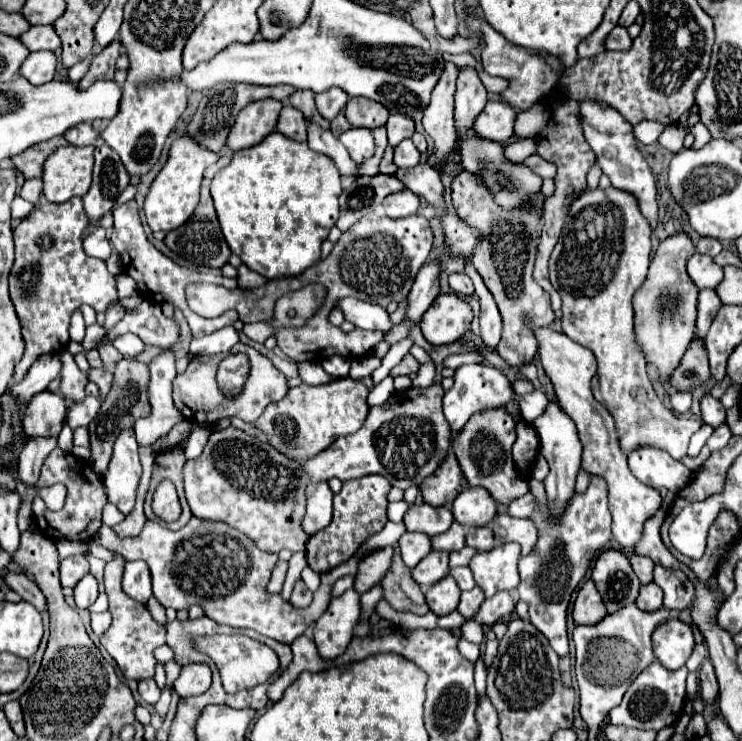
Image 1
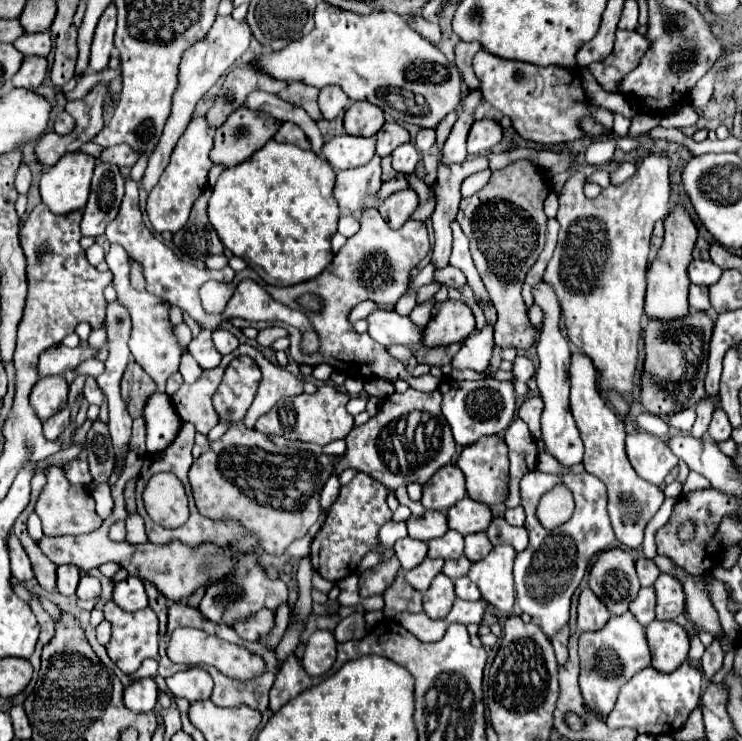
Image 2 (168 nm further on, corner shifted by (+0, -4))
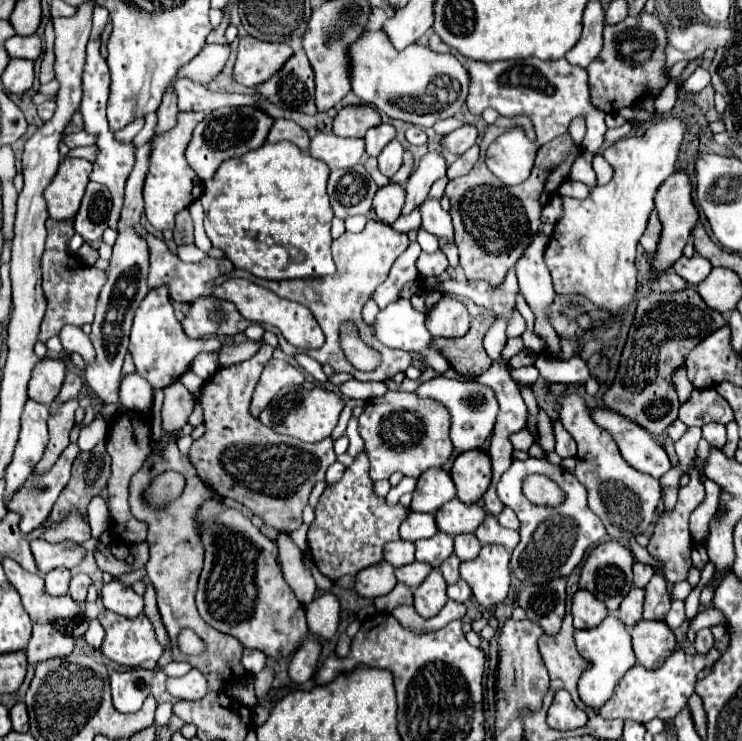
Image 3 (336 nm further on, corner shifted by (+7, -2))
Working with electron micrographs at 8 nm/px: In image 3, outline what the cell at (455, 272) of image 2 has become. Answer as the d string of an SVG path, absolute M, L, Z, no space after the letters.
M440 250L434 252L434 254L422 252L416 264L418 264L418 272L422 276L440 276L442 272L448 270L448 260Z

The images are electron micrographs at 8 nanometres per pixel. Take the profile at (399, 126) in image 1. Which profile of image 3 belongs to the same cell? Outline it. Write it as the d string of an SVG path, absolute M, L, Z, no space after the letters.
M380 124L376 128L370 128L364 136L366 140L366 154L368 156L378 156L382 148L396 138L396 128L392 124Z

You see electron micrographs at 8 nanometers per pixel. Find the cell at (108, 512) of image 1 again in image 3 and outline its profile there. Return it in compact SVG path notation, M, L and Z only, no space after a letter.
M94 496L88 504L88 520L92 528L92 538L98 540L100 534L108 528L108 508L100 496Z

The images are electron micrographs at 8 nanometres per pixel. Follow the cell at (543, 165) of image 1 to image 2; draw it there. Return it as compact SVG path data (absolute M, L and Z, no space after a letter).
M486 169L476 172L471 176L468 176L461 184L462 198L472 196L475 192L481 190L491 177L491 170Z

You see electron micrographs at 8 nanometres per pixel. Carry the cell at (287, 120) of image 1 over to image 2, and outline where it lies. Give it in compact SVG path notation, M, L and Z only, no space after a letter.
M283 122L279 132L275 134L277 142L289 142L289 144L297 144L303 150L311 150L311 142L307 138L307 134L293 122Z

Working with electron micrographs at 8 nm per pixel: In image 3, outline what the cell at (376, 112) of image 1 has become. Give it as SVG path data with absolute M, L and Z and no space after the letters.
M366 104L356 106L344 106L338 110L334 118L334 134L336 136L352 136L352 138L364 138L366 130L380 124L380 114Z

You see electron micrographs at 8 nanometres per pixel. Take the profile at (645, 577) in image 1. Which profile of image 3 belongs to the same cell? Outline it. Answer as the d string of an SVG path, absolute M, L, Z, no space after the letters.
M634 562L634 584L636 584L638 588L644 588L644 586L650 582L652 576L654 576L654 568L652 568L652 566Z

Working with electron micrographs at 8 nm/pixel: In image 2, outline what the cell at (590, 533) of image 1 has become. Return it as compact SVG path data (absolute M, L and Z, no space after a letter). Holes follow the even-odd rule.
M533 470L521 478L519 488L521 488L521 506L525 508L525 514L527 514L525 528L529 532L529 546L523 552L519 552L515 558L513 574L515 574L515 588L517 588L517 604L531 618L537 618L541 630L551 638L567 624L571 596L577 590L579 582L583 580L591 558L601 550L611 548L615 542L609 514L605 508L607 492L601 480L597 480L587 472L565 474L561 478L555 474L543 474L539 470ZM557 482L567 484L567 488L571 490L575 500L575 512L565 524L547 530L537 520L535 510L541 496L549 492Z

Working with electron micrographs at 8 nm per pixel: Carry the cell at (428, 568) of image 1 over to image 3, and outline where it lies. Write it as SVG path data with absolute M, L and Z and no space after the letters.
M416 560L412 564L406 564L406 566L396 568L394 574L396 574L398 582L404 582L406 586L410 586L410 588L416 590L416 586L420 586L430 572L432 572L432 566L426 566L424 562L418 562Z

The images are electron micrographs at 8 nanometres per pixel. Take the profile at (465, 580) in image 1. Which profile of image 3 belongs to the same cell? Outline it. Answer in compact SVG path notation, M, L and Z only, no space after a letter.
M458 580L456 584L448 586L448 598L456 600L456 602L466 602L470 596L472 596L472 590L464 580Z

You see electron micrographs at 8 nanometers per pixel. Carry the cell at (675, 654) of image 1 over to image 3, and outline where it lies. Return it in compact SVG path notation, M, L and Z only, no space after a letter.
M640 620L630 630L630 636L638 664L648 670L656 670L676 650L676 636L662 620Z

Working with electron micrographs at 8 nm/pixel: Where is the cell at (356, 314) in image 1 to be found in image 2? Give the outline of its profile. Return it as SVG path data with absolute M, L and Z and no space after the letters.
M373 312L369 318L369 336L383 344L403 344L403 346L419 346L423 340L423 330L413 324L411 316L399 316L397 312Z

